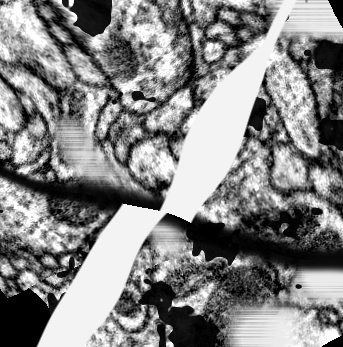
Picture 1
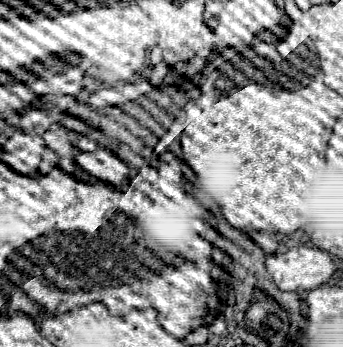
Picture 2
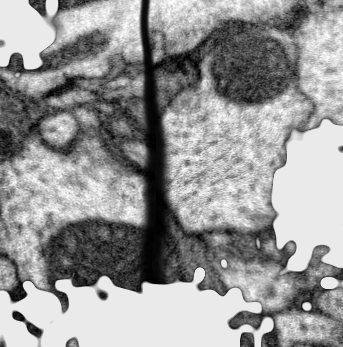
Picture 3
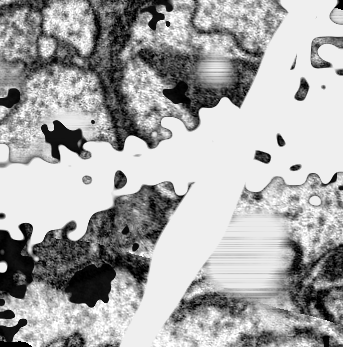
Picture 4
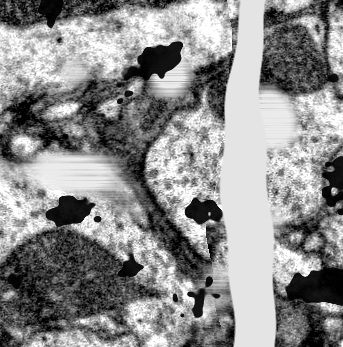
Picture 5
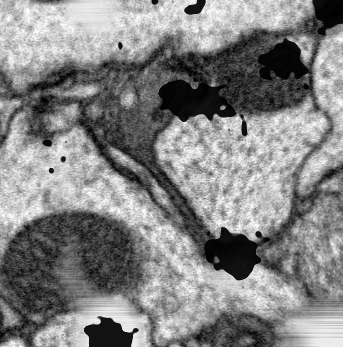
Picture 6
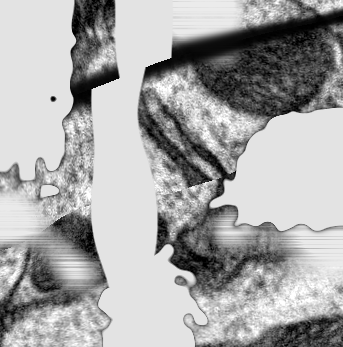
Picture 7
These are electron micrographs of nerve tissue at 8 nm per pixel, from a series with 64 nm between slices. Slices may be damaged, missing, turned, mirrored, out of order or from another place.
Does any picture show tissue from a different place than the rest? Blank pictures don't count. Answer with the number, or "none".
1

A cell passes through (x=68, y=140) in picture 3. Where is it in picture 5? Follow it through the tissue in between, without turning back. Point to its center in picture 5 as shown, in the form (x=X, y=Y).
(x=21, y=146)

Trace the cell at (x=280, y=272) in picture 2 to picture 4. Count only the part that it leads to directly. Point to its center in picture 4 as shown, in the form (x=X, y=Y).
(x=74, y=20)

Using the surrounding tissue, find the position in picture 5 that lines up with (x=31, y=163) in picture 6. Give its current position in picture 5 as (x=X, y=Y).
(x=24, y=181)

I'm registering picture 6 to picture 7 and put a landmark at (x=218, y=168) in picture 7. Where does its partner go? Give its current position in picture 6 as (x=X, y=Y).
(x=113, y=161)

